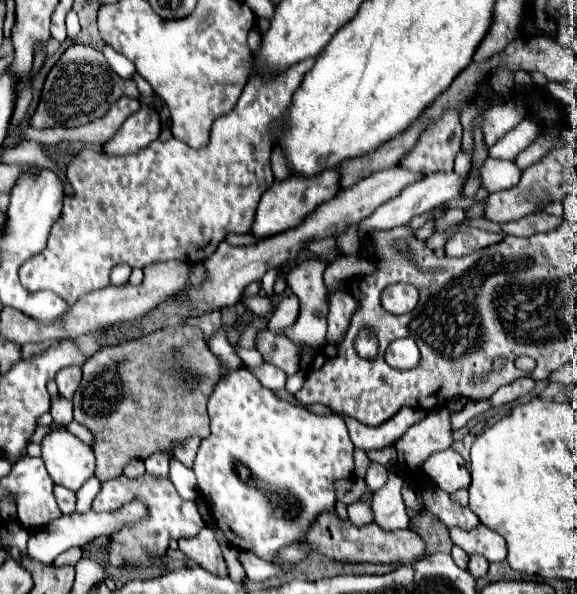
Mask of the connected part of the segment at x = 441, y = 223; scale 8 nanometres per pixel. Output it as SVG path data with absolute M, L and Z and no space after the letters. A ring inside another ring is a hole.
M459 208L447 210L441 218L437 218L437 222L435 222L435 230L433 230L433 232L445 232L447 228L451 228L451 226L463 222L463 220L465 220L465 212L463 212L463 210L459 210Z

